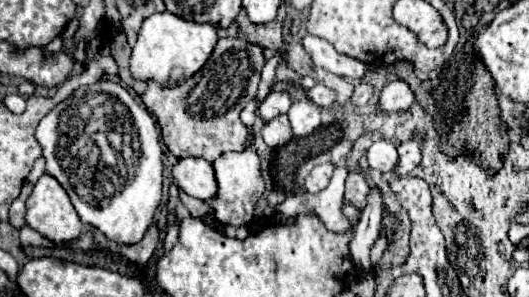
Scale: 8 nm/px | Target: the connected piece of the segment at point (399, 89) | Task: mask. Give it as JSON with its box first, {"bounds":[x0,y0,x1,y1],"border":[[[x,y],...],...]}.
{"bounds":[379,80,415,114],"border":[[[391,80],[379,90],[379,114],[403,114],[415,102],[415,92],[403,80]]]}

